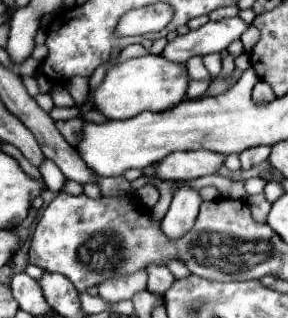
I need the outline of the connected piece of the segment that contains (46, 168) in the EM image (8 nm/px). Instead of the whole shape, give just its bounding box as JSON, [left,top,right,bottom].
[40,159,66,193]

